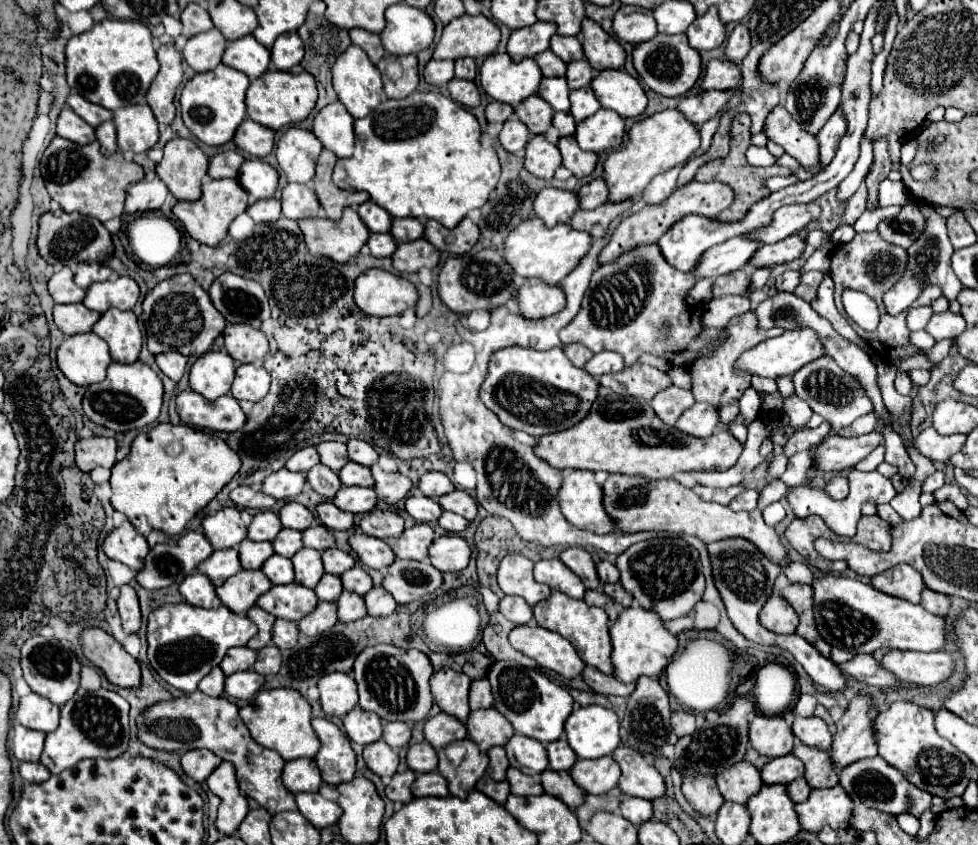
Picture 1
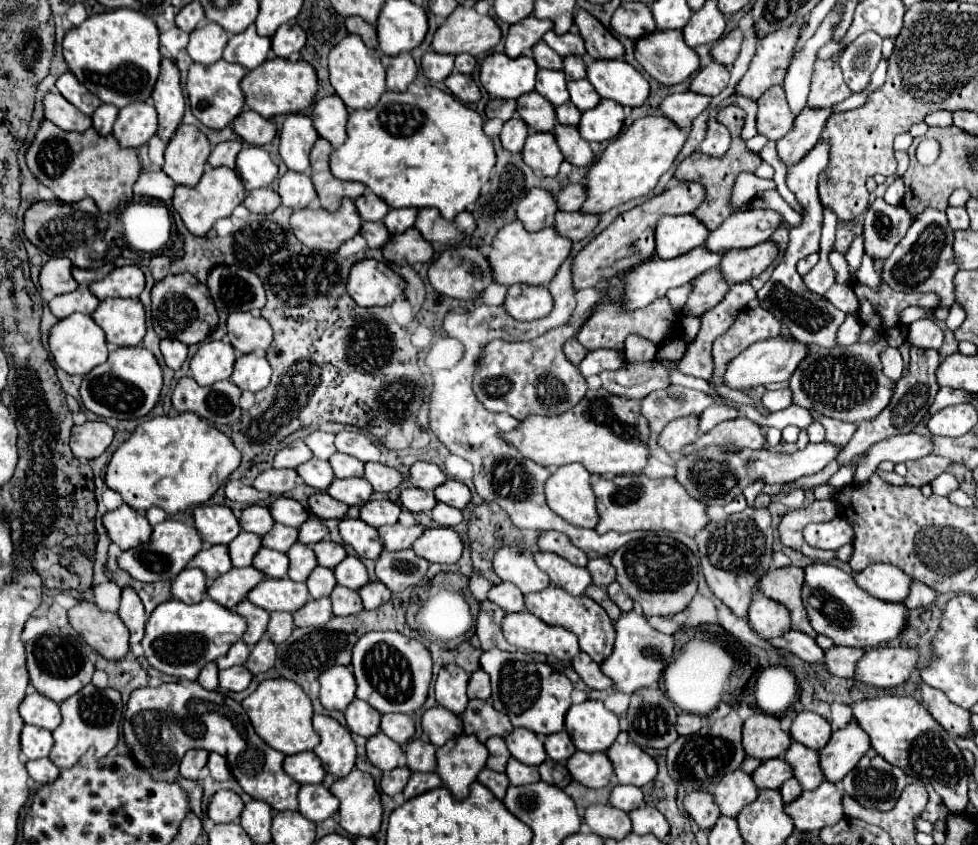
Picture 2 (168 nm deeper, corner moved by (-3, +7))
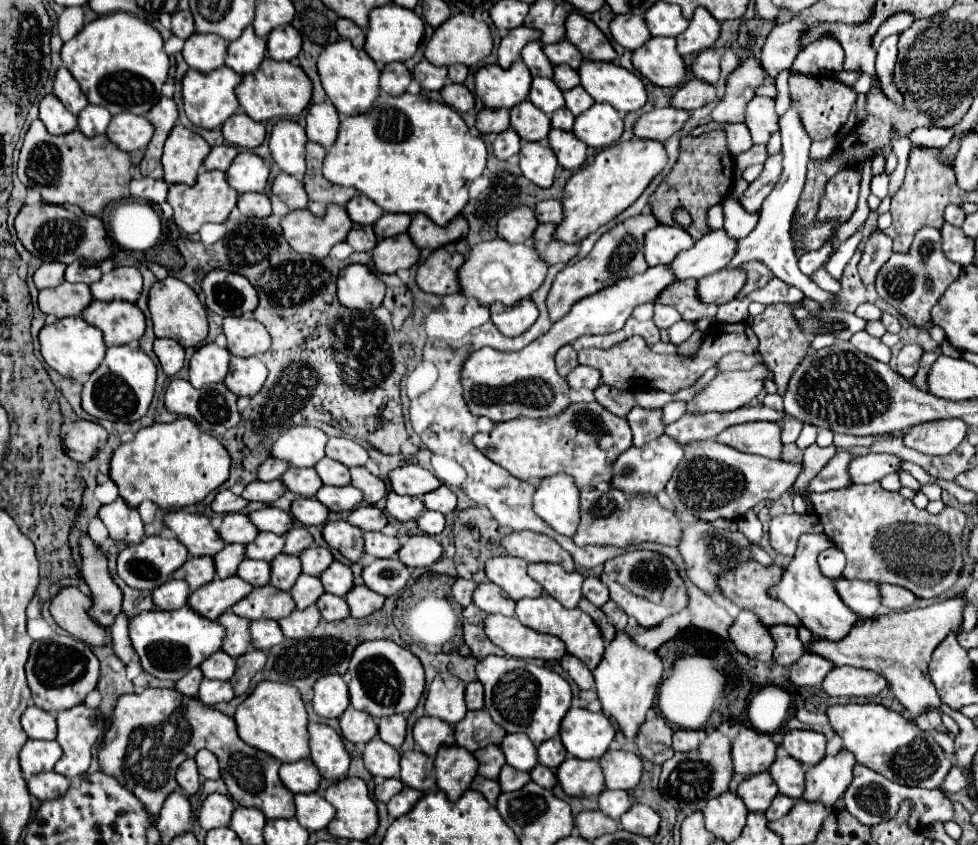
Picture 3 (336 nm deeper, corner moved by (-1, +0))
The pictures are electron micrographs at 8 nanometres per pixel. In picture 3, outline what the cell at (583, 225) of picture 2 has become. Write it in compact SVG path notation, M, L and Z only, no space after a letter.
M539 224L535 232L535 248L541 254L543 260L549 264L557 262L569 262L573 256L579 252L579 242L565 244L555 238L555 228L557 224Z

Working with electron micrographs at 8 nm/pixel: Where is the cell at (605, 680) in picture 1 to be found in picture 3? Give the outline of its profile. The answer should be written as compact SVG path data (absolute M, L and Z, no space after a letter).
M565 654L563 658L561 658L561 666L567 670L567 674L575 680L575 684L581 688L581 690L589 690L589 688L593 688L593 676L591 676L591 670L579 660L579 658L575 658L575 656L571 656L571 654Z

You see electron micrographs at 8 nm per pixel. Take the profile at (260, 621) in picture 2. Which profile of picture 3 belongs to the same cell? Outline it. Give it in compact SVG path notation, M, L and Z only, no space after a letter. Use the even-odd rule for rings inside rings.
M231 610L229 612L223 612L219 622L225 626L227 630L227 636L225 636L225 644L223 644L223 650L229 654L229 656L241 656L249 650L251 646L251 620L247 618L241 618L241 616L235 616ZM231 648L231 650L229 650ZM237 648L243 648L243 650L237 650Z

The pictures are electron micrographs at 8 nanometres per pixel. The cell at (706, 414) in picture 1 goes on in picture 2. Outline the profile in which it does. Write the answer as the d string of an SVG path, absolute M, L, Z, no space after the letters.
M689 415L689 417L681 417L671 421L671 425L667 425L663 429L663 433L657 439L657 445L663 447L669 455L679 453L685 445L693 443L699 437L699 429L697 429L697 415Z

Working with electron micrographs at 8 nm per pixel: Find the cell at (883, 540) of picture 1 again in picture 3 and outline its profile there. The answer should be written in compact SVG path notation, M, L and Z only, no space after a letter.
M783 514L771 520L771 546L783 554L793 556L797 540L803 532L823 532L817 514Z

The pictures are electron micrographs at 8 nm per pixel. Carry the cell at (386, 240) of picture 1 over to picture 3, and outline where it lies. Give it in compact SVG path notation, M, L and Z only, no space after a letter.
M353 226L353 230L347 236L347 242L357 250L357 252L371 252L379 238L373 232L373 226Z

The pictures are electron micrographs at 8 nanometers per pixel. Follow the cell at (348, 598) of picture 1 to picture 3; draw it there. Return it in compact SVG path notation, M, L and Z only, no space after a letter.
M323 594L317 600L317 606L319 606L323 620L327 620L327 622L337 622L337 620L343 620L343 618L349 616L349 604L341 596Z

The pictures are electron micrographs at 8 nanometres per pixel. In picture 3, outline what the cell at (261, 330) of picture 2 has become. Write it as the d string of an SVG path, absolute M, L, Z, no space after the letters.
M225 318L223 320L223 332L227 336L227 348L233 356L255 356L263 354L271 346L271 336L265 330L265 326L253 318Z

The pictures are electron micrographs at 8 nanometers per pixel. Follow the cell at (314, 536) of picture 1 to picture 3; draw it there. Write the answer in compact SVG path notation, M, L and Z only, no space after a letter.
M295 526L289 530L289 534L285 534L285 548L283 548L285 554L299 556L309 546L315 546L315 540L305 526Z

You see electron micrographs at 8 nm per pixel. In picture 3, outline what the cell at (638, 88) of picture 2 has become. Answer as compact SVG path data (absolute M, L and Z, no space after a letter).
M583 62L579 76L595 102L607 102L619 112L635 112L647 102L641 78L613 62Z

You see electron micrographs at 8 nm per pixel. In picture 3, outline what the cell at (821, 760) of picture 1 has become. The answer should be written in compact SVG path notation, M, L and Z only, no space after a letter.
M791 756L777 758L769 768L779 792L791 798L801 798L805 792L805 766Z

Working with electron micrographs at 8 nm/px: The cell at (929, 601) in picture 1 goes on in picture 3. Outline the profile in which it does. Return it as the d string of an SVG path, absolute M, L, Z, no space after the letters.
M879 584L879 588L883 606L887 606L889 610L909 610L917 602L917 596L907 588L899 588L895 584Z

